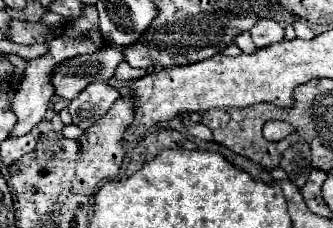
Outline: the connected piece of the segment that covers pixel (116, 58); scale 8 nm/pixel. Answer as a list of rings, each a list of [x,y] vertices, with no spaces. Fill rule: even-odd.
[[[104,47],[92,55],[80,55],[64,61],[60,67],[56,67],[52,77],[56,95],[70,101],[94,81],[108,83],[122,61],[122,51],[112,47]]]

